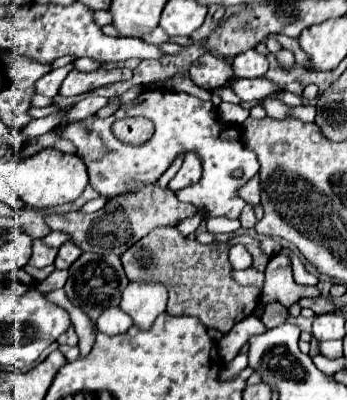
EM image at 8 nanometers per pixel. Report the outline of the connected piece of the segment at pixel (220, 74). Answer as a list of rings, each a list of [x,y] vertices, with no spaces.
[[[205,53],[191,65],[189,77],[195,85],[211,91],[215,87],[225,85],[233,77],[233,69],[225,59],[215,57],[211,53]]]

